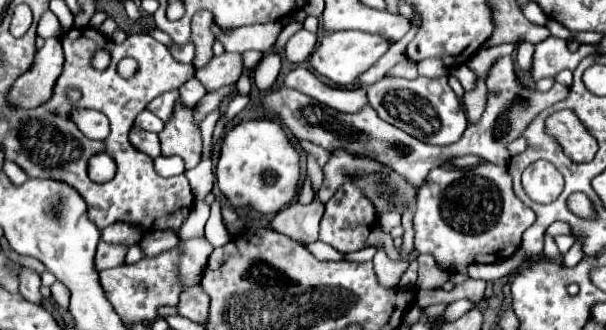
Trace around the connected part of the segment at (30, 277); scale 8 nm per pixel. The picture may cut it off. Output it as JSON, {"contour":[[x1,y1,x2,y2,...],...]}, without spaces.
{"contour":[[20,267,16,275,18,275,18,283,20,283,20,295,32,303,42,303,40,275,34,273,32,269,26,269,26,267]]}

